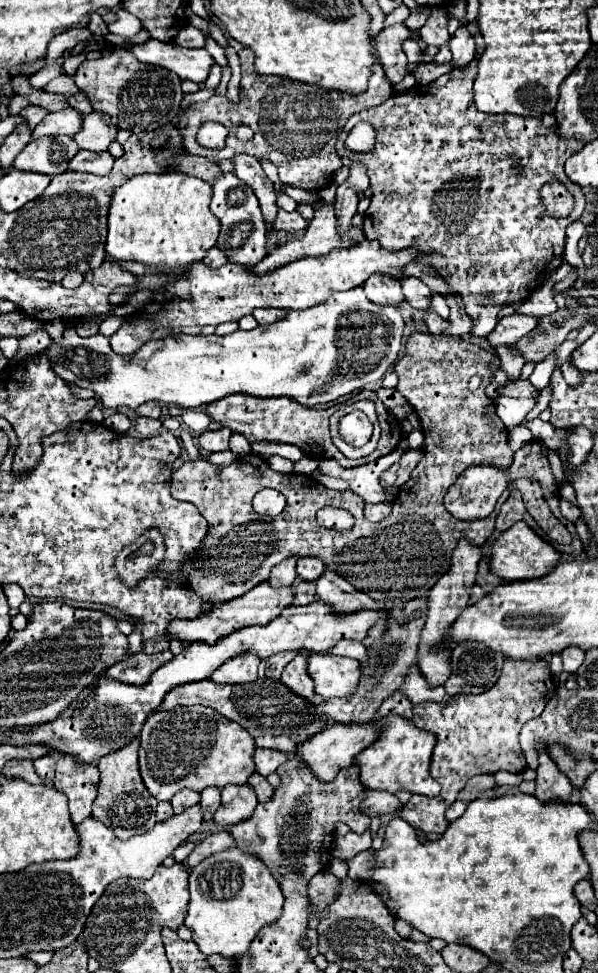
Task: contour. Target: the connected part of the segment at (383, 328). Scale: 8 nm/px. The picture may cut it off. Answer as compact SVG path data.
M355 287L347 293L339 293L325 303L319 303L311 309L303 311L287 311L285 319L279 323L271 323L267 327L257 327L251 331L237 329L231 335L223 337L203 337L203 335L169 335L161 339L147 341L139 351L133 355L121 357L115 355L109 339L103 335L93 337L79 337L73 327L65 329L63 343L51 343L47 347L49 357L53 361L55 373L79 387L95 391L101 403L107 409L117 409L127 405L137 409L145 401L161 401L161 403L175 403L181 407L201 407L211 401L217 401L231 393L247 393L255 397L291 397L301 405L317 405L329 403L357 391L373 381L379 381L385 371L397 361L401 353L401 339L403 339L403 317L399 307L379 307L365 299L363 287Z

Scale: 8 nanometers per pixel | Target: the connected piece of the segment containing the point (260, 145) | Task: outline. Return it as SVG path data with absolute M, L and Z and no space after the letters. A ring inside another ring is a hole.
M249 49L239 51L241 59L241 97L237 103L229 101L227 95L213 95L203 105L191 105L183 111L179 119L179 133L183 135L183 149L191 155L203 155L211 161L229 159L233 153L251 153L257 159L267 157L279 171L279 179L285 185L317 191L331 181L335 169L343 165L343 159L335 151L337 133L343 129L345 121L369 107L385 103L391 97L391 85L383 75L381 63L375 61L373 75L369 79L369 89L361 95L345 95L339 91L329 91L317 85L307 85L299 81L291 81L285 77L263 77L253 71L253 53ZM207 121L219 121L225 127L233 127L237 123L245 123L255 131L255 137L247 143L237 141L233 133L225 141L223 149L207 149L197 143L197 131ZM229 151L229 155L227 155Z

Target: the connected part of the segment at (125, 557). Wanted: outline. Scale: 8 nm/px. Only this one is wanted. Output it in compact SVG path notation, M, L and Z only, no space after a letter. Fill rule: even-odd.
M157 529L145 531L131 545L127 545L127 547L123 547L123 551L119 551L119 555L115 559L115 569L119 573L119 579L125 585L133 585L135 587L141 579L147 579L147 575L157 571L159 563L163 561L163 553L165 553L165 543L163 543L161 531L157 531ZM147 539L155 543L155 551L151 555L135 555L137 549Z

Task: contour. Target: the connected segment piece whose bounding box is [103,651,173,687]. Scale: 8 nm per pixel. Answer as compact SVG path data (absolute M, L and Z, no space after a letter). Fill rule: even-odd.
M161 651L155 655L147 655L147 653L135 653L129 655L127 659L115 663L113 667L109 667L103 677L109 679L117 679L135 687L143 687L147 683L147 679L153 675L153 671L157 671L161 665L165 665L167 661L173 659L171 651Z

